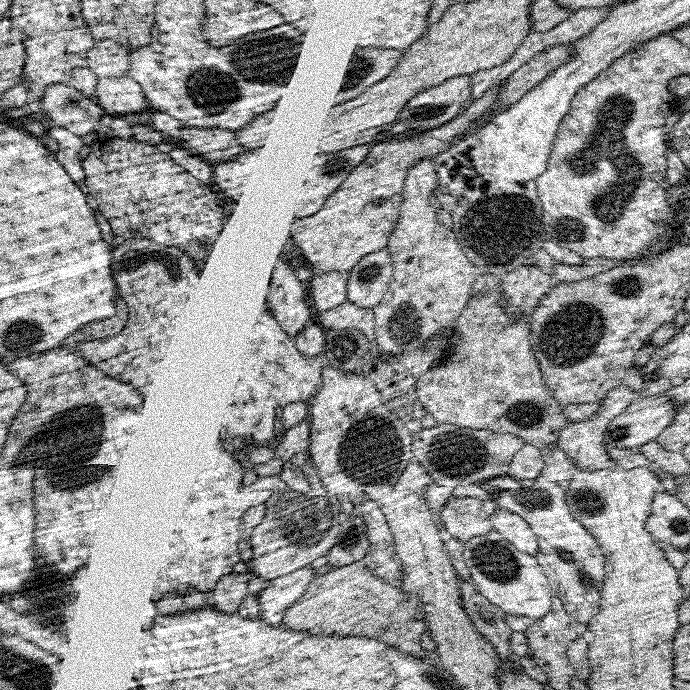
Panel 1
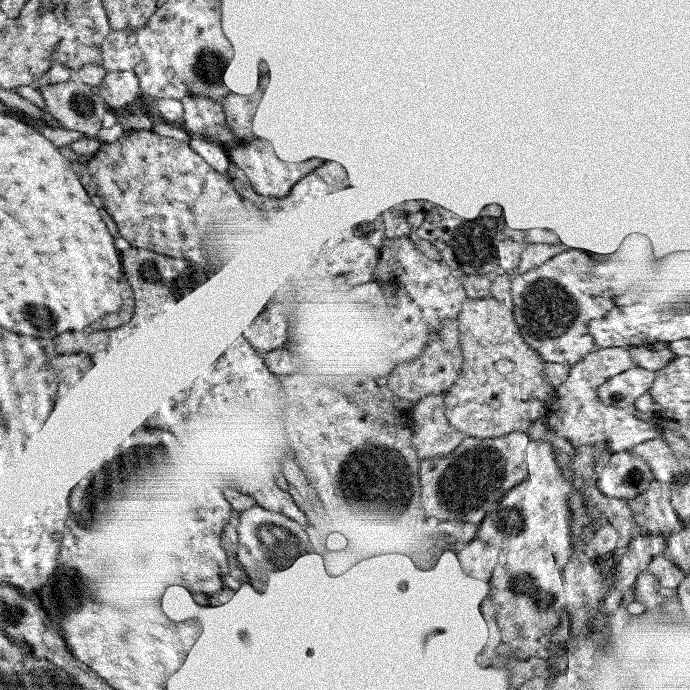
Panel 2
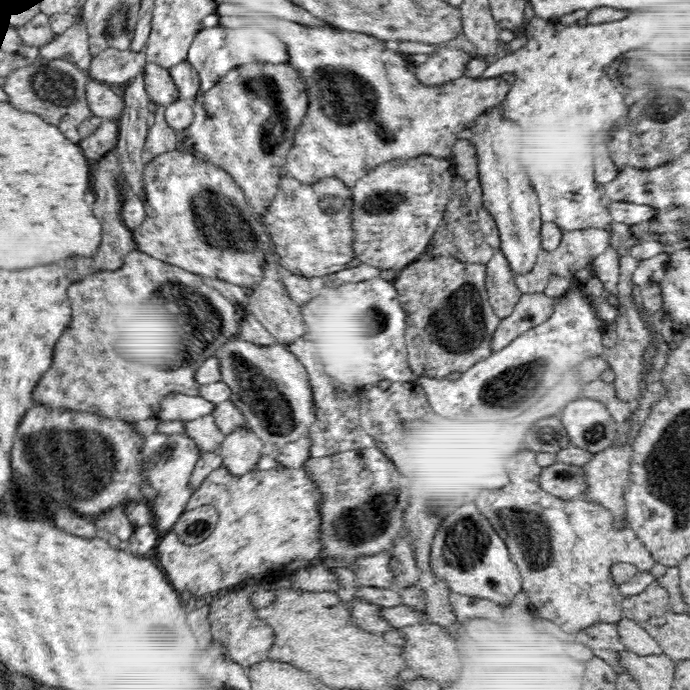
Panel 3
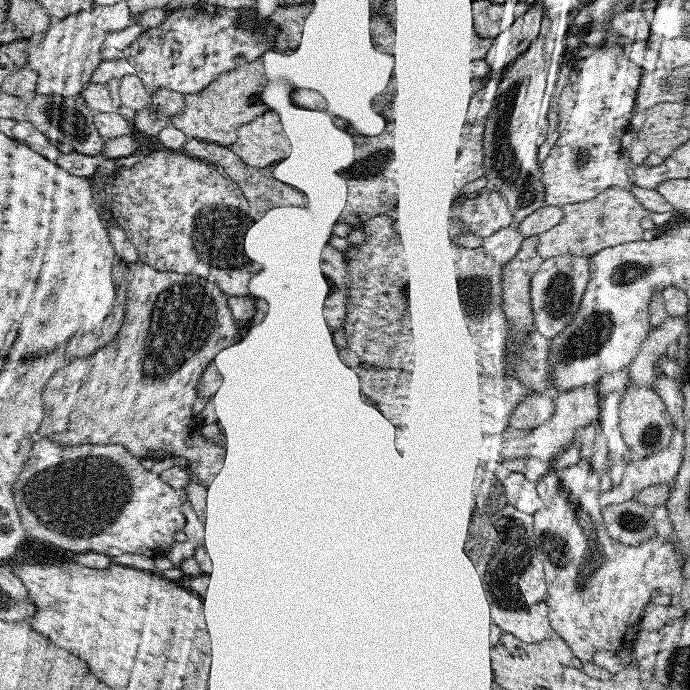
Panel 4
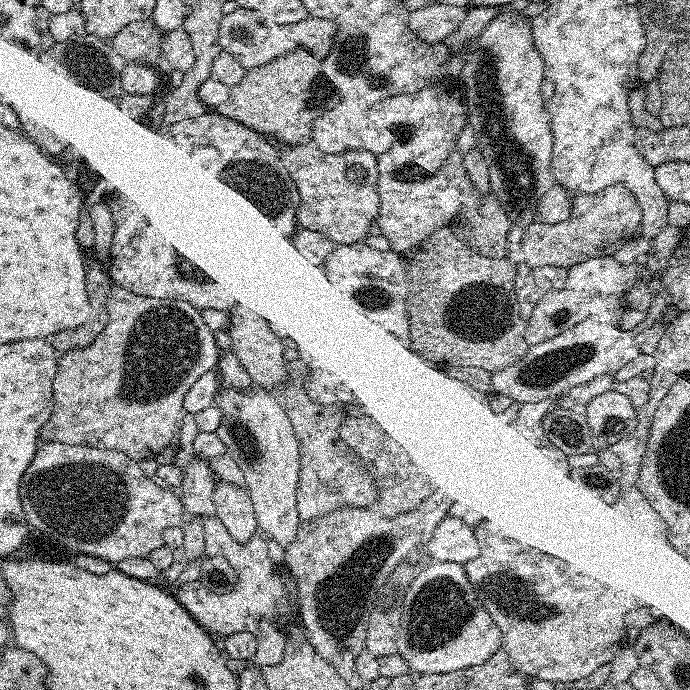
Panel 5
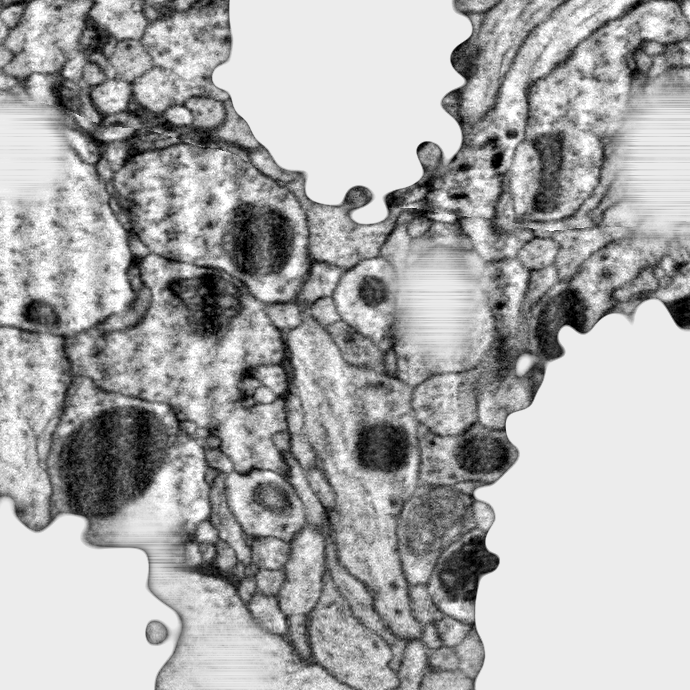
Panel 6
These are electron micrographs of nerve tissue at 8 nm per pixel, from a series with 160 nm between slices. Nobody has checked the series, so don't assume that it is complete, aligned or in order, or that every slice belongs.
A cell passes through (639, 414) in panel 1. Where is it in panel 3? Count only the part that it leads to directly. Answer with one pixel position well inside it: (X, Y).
(588, 424)

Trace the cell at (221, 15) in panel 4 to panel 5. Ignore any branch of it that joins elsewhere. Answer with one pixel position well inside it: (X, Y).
(255, 37)

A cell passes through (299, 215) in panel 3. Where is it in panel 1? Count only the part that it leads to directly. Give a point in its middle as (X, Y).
(354, 224)

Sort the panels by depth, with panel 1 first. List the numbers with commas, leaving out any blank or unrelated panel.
1, 2, 6, 4, 5, 3

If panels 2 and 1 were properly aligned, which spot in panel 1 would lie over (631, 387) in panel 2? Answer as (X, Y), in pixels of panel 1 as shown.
(629, 433)

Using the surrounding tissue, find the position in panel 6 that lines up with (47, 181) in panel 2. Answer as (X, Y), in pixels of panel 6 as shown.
(73, 191)

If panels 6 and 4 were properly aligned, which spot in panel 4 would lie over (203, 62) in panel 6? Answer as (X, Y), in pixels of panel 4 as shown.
(172, 64)

